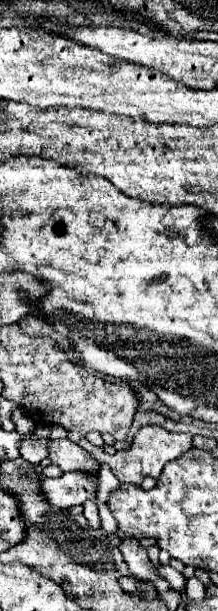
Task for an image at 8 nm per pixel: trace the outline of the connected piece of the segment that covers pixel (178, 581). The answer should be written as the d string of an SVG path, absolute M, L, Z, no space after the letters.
M160 566L160 576L164 576L168 582L170 582L170 586L174 588L174 590L184 590L184 586L186 586L186 580L184 580L184 576L180 574L180 572L176 572L172 566Z

